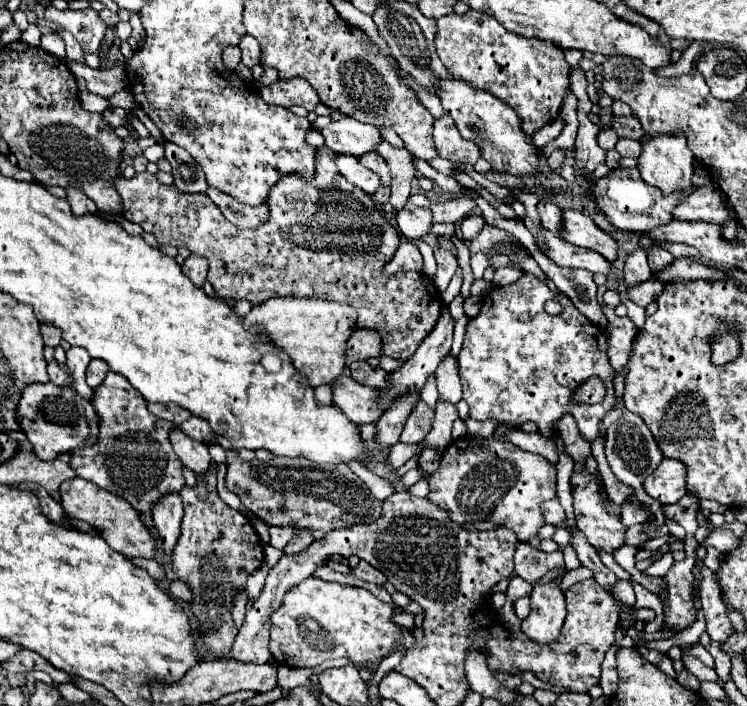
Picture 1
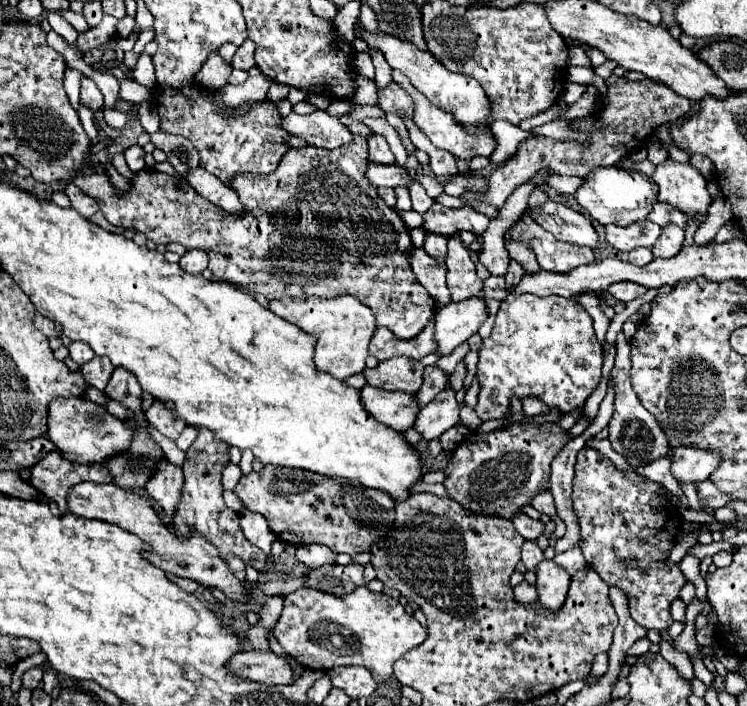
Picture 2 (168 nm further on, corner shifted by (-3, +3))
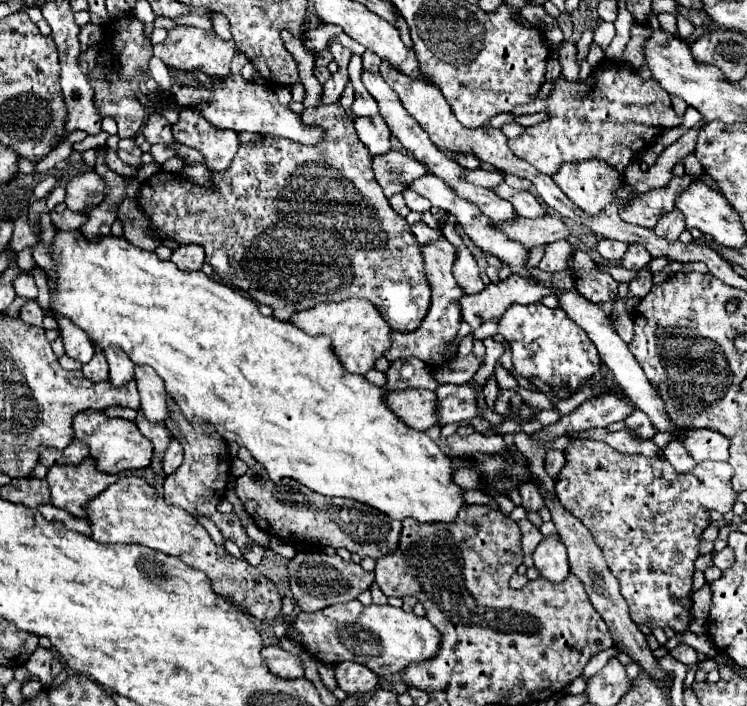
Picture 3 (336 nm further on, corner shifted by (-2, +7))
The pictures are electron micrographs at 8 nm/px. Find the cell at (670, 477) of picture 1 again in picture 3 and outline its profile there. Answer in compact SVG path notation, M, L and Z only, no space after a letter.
M706 428L690 430L688 436L684 438L684 448L690 452L690 456L696 462L704 462L704 460L726 462L728 446L730 446L730 440L726 436L714 430L706 430Z

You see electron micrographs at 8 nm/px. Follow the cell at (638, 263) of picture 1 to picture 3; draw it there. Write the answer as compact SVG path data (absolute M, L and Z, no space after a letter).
M630 244L628 246L628 252L624 254L622 258L622 266L628 268L628 270L640 270L644 268L648 262L652 260L652 256L648 254L648 250L640 244Z

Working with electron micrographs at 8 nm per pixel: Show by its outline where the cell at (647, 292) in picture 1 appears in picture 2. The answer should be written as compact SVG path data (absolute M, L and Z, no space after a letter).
M617 282L617 284L609 286L607 292L625 304L625 302L631 302L631 300L643 296L647 292L647 288L641 284L635 284L635 282Z

